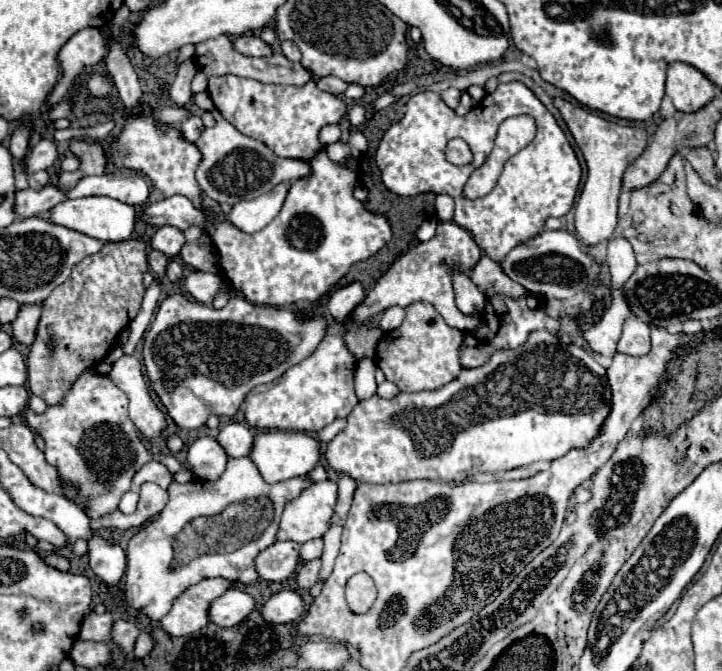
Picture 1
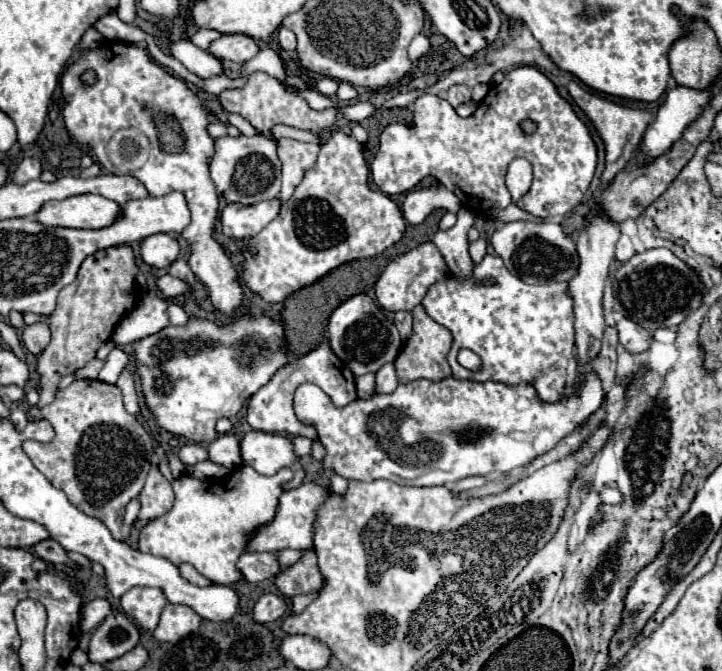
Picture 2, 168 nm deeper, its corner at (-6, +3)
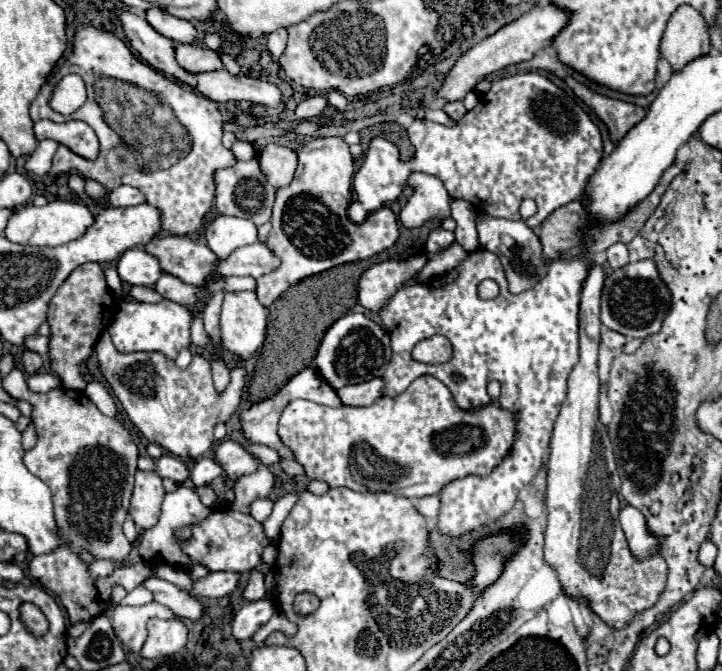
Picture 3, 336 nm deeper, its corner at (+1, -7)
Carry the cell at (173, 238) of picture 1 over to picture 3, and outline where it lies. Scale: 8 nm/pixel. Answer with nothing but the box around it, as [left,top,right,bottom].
[116,248,162,286]

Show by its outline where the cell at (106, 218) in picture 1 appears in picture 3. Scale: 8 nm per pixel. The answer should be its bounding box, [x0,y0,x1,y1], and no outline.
[4,200,94,246]

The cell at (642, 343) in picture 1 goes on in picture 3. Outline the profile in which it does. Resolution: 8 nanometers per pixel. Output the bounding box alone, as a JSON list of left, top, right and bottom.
[602,328,626,350]

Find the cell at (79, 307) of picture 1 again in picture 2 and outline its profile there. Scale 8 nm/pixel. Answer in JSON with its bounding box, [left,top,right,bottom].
[37,244,139,406]

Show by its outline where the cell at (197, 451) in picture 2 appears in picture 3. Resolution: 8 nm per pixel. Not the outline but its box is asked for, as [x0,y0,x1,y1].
[154,454,188,484]

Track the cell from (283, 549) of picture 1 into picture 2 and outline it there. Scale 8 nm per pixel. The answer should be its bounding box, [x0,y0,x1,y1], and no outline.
[237,552,281,582]

